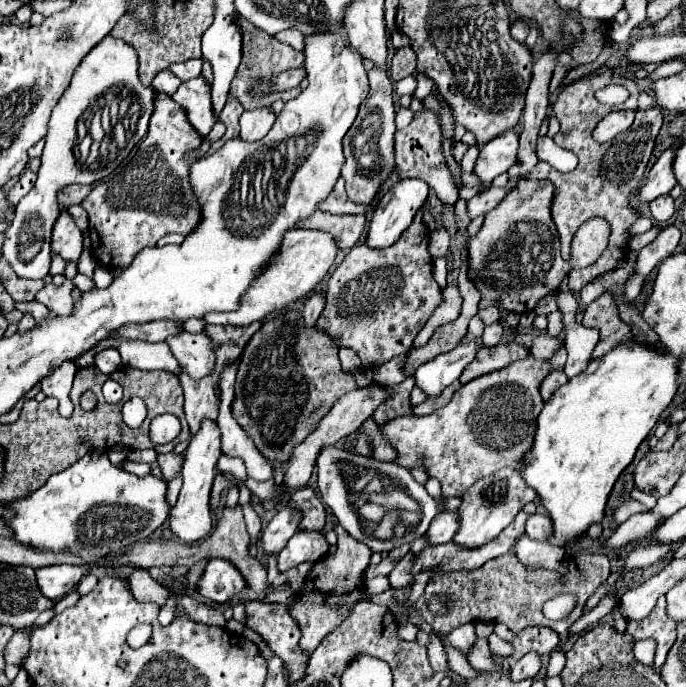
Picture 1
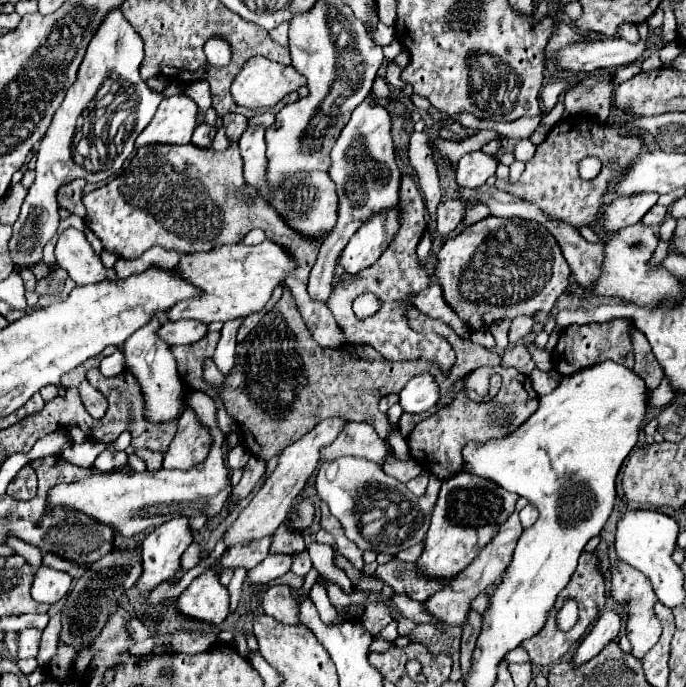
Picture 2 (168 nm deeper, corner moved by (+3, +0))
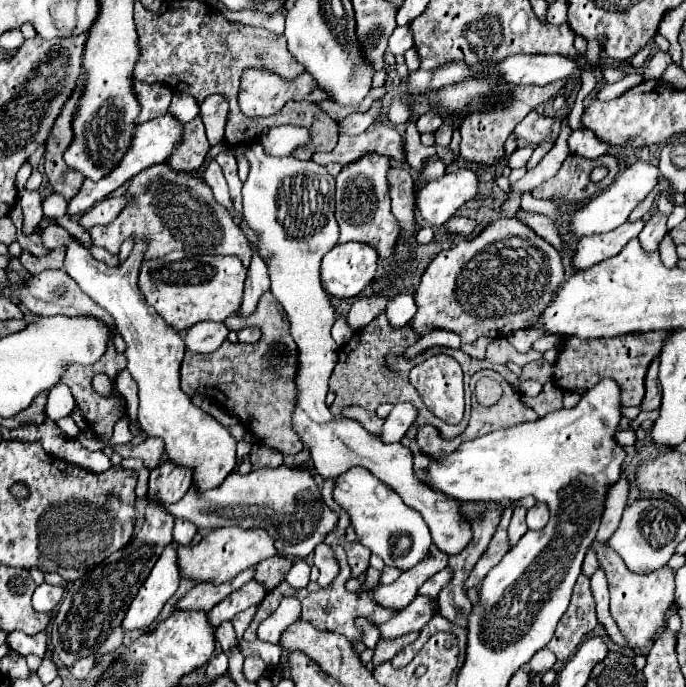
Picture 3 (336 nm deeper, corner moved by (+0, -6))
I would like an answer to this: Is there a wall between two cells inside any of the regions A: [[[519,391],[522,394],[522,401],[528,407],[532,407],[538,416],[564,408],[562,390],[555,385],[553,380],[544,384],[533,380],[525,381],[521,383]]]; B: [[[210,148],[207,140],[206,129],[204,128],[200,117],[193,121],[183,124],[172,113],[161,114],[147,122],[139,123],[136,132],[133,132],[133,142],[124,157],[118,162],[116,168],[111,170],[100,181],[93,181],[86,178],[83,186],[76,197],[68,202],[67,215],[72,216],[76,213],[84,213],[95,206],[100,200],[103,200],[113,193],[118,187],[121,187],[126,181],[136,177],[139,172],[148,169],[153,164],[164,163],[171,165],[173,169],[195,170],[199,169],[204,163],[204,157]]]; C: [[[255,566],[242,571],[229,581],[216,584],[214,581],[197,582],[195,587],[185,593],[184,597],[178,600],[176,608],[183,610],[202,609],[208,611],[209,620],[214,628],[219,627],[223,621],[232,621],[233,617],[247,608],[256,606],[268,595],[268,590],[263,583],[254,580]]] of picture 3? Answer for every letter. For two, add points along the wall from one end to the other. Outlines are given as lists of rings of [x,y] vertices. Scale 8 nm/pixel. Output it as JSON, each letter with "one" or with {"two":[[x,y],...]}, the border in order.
{"A":{"two":[[542,384],[540,391],[535,396],[522,396]]},"B":{"two":[[185,124],[180,143],[166,162]]},"C":{"two":[[253,580],[249,580],[232,590],[208,611]]}}

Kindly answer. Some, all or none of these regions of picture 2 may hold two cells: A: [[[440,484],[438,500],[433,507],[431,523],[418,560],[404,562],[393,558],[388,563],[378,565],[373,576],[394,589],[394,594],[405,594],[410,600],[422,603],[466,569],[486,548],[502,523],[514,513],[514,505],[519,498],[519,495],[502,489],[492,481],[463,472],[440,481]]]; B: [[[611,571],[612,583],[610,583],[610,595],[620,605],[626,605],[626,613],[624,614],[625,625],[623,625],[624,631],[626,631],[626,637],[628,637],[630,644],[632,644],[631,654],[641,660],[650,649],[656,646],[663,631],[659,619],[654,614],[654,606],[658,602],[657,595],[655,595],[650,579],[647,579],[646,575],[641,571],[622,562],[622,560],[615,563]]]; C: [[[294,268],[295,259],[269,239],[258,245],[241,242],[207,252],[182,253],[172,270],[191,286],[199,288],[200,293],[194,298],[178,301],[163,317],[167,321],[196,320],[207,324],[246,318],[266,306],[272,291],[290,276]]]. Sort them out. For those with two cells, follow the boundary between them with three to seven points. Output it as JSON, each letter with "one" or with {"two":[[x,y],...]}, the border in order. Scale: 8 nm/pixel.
{"A":{"two":[[414,562],[415,570],[420,576],[428,579],[450,578]]},"B":"one","C":"one"}

